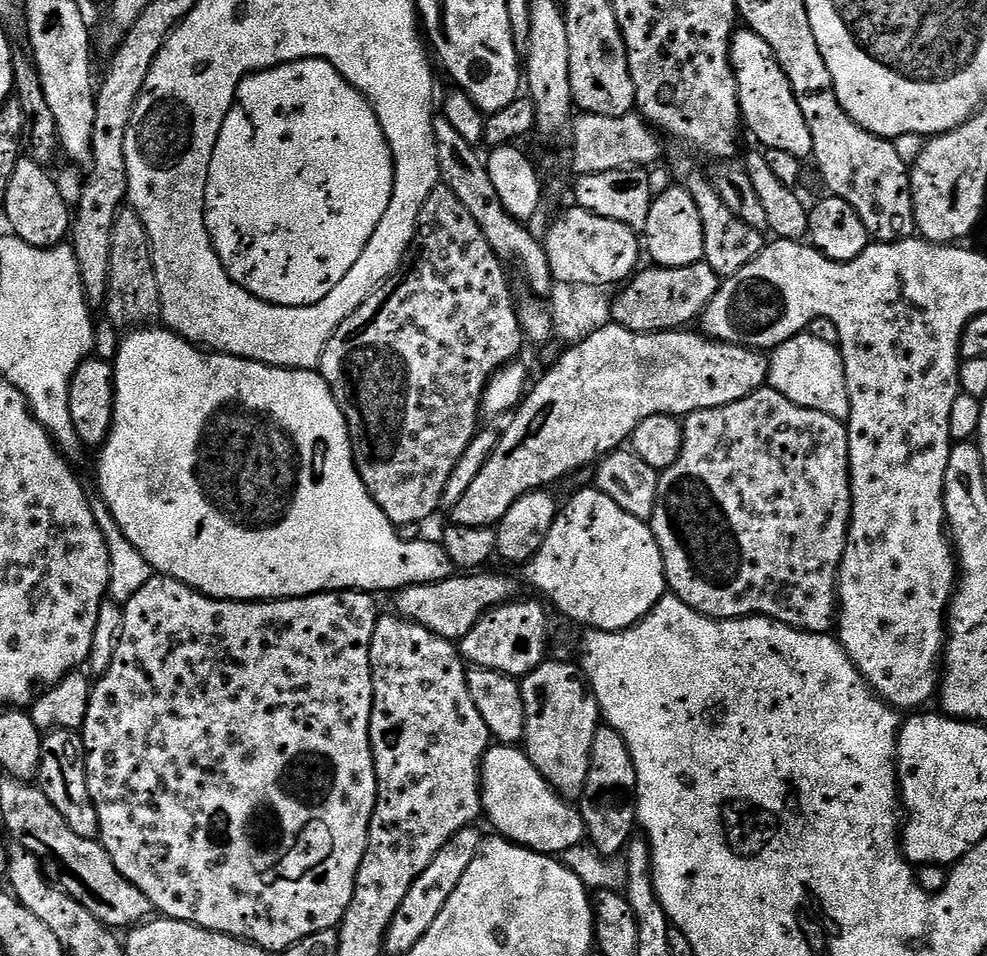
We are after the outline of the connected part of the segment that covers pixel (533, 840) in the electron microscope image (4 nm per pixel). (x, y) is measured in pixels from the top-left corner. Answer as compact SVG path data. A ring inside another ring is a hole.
M493 743L484 755L484 761L480 764L480 802L483 815L493 824L495 831L513 844L521 844L523 848L533 848L535 852L545 854L562 854L570 850L570 846L578 846L586 836L584 820L579 811L572 808L567 799L555 792L538 774L534 762L530 762L527 751L523 747L510 744Z

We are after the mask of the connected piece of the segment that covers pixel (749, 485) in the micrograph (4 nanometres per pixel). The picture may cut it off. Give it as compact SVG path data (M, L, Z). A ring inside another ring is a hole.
M765 386L738 402L693 412L683 421L683 426L684 449L674 466L660 472L656 509L650 521L662 554L664 578L671 595L714 620L738 620L745 616L762 615L802 632L831 633L838 624L840 563L848 545L848 527L852 521L851 460L845 421L830 418L830 414L822 414L822 410L798 406L790 402L790 398L778 394L778 390Z

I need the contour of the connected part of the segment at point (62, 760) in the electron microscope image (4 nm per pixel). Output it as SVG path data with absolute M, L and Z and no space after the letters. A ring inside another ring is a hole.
M59 728L44 736L38 787L41 792L46 794L46 798L50 798L54 810L58 810L58 814L62 814L62 818L66 818L66 826L70 826L70 830L74 830L74 834L82 834L82 838L90 838L91 840L99 837L100 819L96 804L90 798L90 786L88 785L88 752L84 749L84 738L80 732Z

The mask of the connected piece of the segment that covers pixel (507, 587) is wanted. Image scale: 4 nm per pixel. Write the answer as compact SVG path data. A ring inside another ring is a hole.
M480 570L475 574L453 574L446 580L440 580L436 584L411 584L409 588L401 588L395 593L396 599L395 611L399 615L413 620L415 624L426 626L431 632L437 632L442 638L453 642L459 642L483 616L492 608L499 604L507 604L509 600L517 595L516 584L508 576L499 576L496 572L489 570Z

